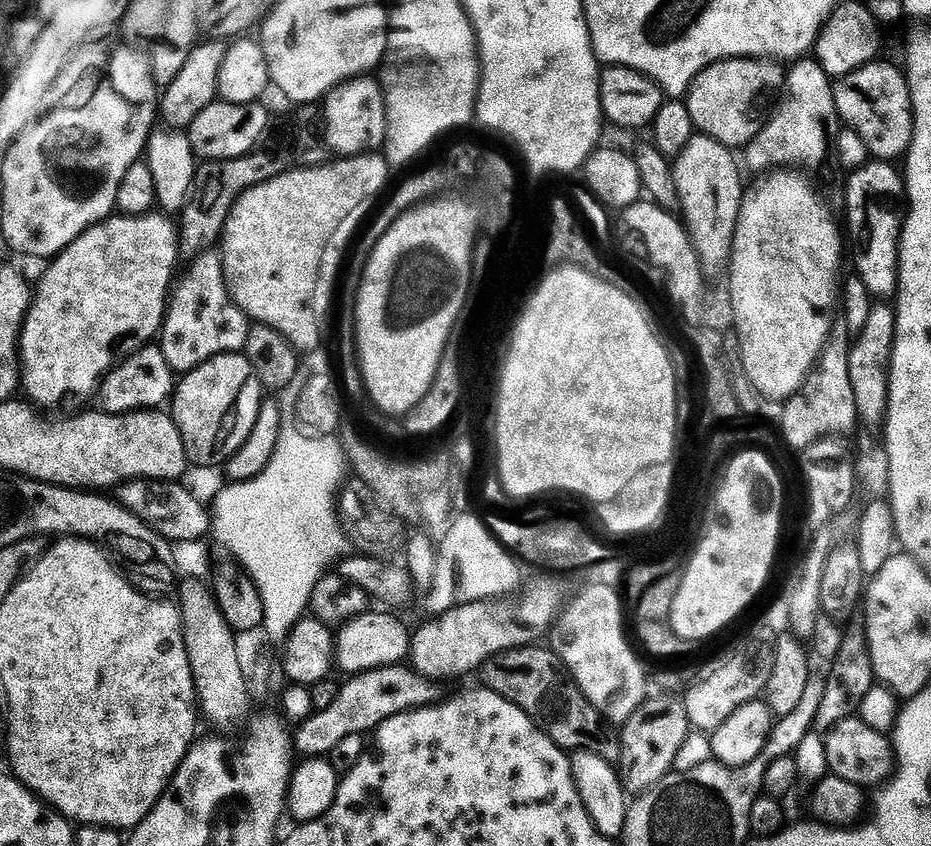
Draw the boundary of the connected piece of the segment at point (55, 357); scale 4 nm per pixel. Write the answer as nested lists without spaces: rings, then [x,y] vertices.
[[[156,210],[143,216],[113,214],[108,219],[103,220],[101,224],[96,224],[94,227],[86,229],[69,248],[64,249],[59,256],[49,263],[52,265],[45,270],[44,277],[40,280],[40,285],[35,285],[32,304],[28,308],[28,313],[24,315],[24,325],[20,327],[20,335],[18,337],[18,373],[19,379],[22,381],[22,392],[24,388],[25,394],[29,396],[27,399],[33,405],[56,404],[63,396],[84,396],[87,392],[95,393],[104,377],[121,360],[128,359],[139,348],[149,347],[159,337],[160,329],[164,327],[164,314],[168,310],[170,293],[174,287],[174,277],[177,275],[176,263],[181,263],[181,260],[180,233],[177,221],[171,215],[161,214]]]

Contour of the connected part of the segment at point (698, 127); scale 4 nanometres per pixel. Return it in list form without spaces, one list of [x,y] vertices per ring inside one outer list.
[[[741,58],[739,60],[720,60],[710,65],[705,72],[697,76],[689,88],[686,103],[690,110],[693,129],[701,136],[709,136],[725,144],[733,150],[743,149],[752,143],[752,139],[762,131],[766,123],[766,113],[769,111],[768,87],[772,84],[772,72],[767,63],[758,60]]]

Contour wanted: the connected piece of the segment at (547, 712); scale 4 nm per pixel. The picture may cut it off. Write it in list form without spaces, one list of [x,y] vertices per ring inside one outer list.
[[[525,646],[512,648],[491,656],[482,667],[483,687],[502,694],[506,702],[514,702],[534,723],[551,738],[557,746],[571,754],[573,752],[596,752],[609,762],[620,759],[620,742],[615,735],[600,732],[600,711],[582,694],[559,656],[551,647]]]

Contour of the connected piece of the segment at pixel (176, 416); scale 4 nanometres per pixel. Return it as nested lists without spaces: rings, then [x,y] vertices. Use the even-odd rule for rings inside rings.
[[[227,352],[207,360],[192,372],[185,372],[179,377],[170,397],[170,415],[182,434],[182,442],[188,451],[188,459],[198,467],[216,467],[227,465],[228,460],[250,437],[251,430],[258,420],[262,389],[260,380],[254,374],[254,366],[238,352]]]

